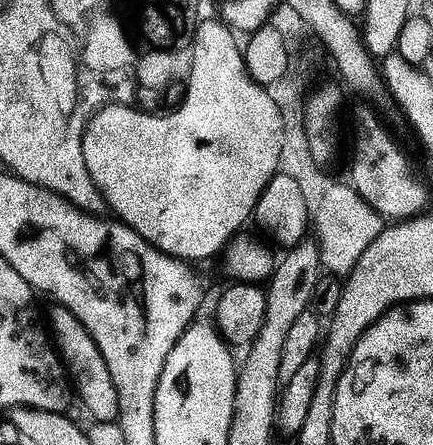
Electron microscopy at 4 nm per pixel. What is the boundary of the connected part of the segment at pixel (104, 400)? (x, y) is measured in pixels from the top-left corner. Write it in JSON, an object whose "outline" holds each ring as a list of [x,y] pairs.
{"outline":[[[57,306],[51,309],[50,316],[48,312],[48,328],[77,399],[78,396],[82,399],[91,421],[99,424],[115,423],[120,410],[120,398],[116,398],[116,386],[112,383],[112,374],[108,374],[108,362],[104,362],[104,354],[100,354],[100,346],[92,342],[92,334],[84,330],[84,322],[80,322],[80,318],[72,314],[72,310]]]}

